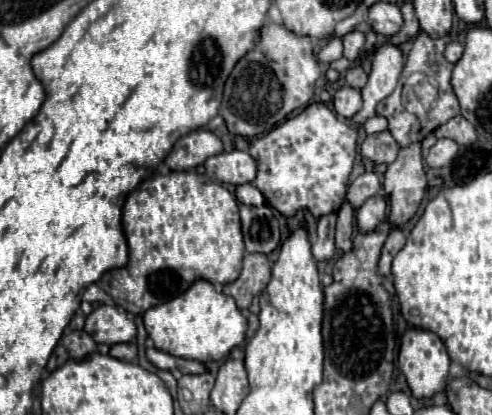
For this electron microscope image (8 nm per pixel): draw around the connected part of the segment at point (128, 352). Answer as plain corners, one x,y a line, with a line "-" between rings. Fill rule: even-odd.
118,343
110,347
110,355
122,361
136,361
136,345
134,343

